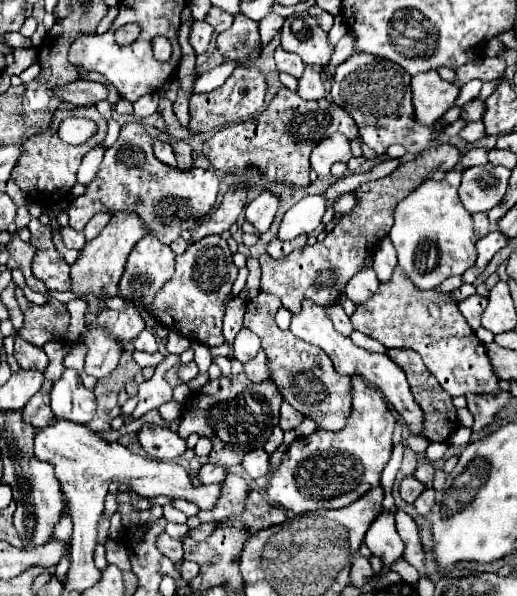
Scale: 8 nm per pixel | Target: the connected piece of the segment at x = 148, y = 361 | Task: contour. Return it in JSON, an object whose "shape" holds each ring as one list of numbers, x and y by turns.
{"shape":[[133,352,133,358,135,358,135,362,141,366,141,368,145,368,145,366,159,366,161,362,163,362,163,354,161,352,155,352,155,354,143,354,143,352]]}

